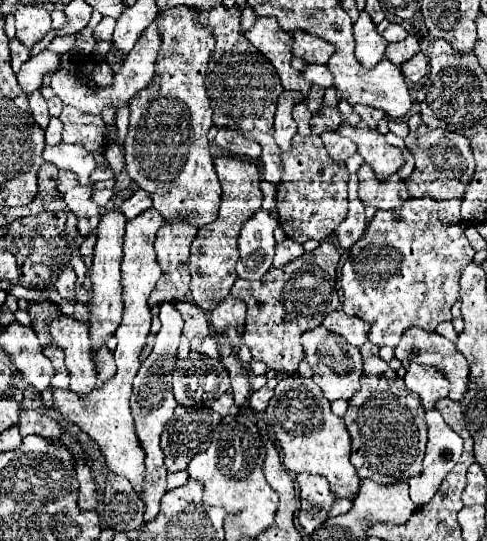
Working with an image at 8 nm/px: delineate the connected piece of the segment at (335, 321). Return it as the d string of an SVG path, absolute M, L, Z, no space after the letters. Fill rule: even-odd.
M341 309L329 313L323 321L323 327L327 327L333 333L343 335L355 347L361 347L365 341L369 341L369 323L353 315L345 315L345 311Z

